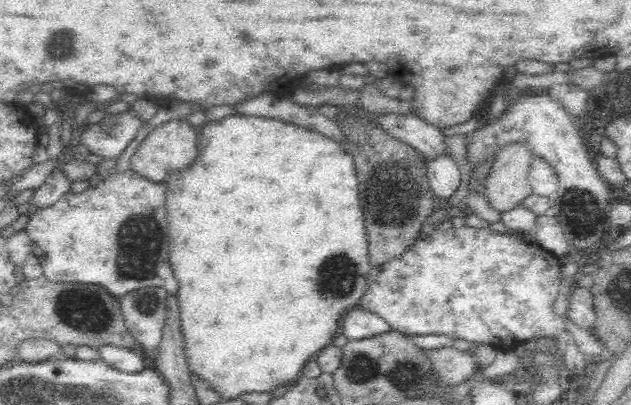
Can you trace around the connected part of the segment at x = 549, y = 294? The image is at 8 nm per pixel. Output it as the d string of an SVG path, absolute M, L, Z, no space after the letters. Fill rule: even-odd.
M436 225L425 229L424 234L421 234L413 243L408 245L408 249L399 256L393 257L390 261L385 261L381 264L373 264L372 271L368 276L367 293L363 295L359 307L366 311L372 311L379 315L385 321L393 326L393 330L398 334L407 335L447 335L453 340L467 340L472 345L475 344L491 344L499 349L510 349L516 343L524 343L529 339L543 339L544 337L558 337L556 356L562 360L567 374L583 375L587 373L587 362L585 355L575 348L572 338L568 335L567 329L562 323L562 319L557 316L553 310L555 301L558 298L561 289L559 283L559 257L551 251L545 250L539 243L530 243L522 241L521 238L511 234L501 234L489 228L475 228L469 226Z

